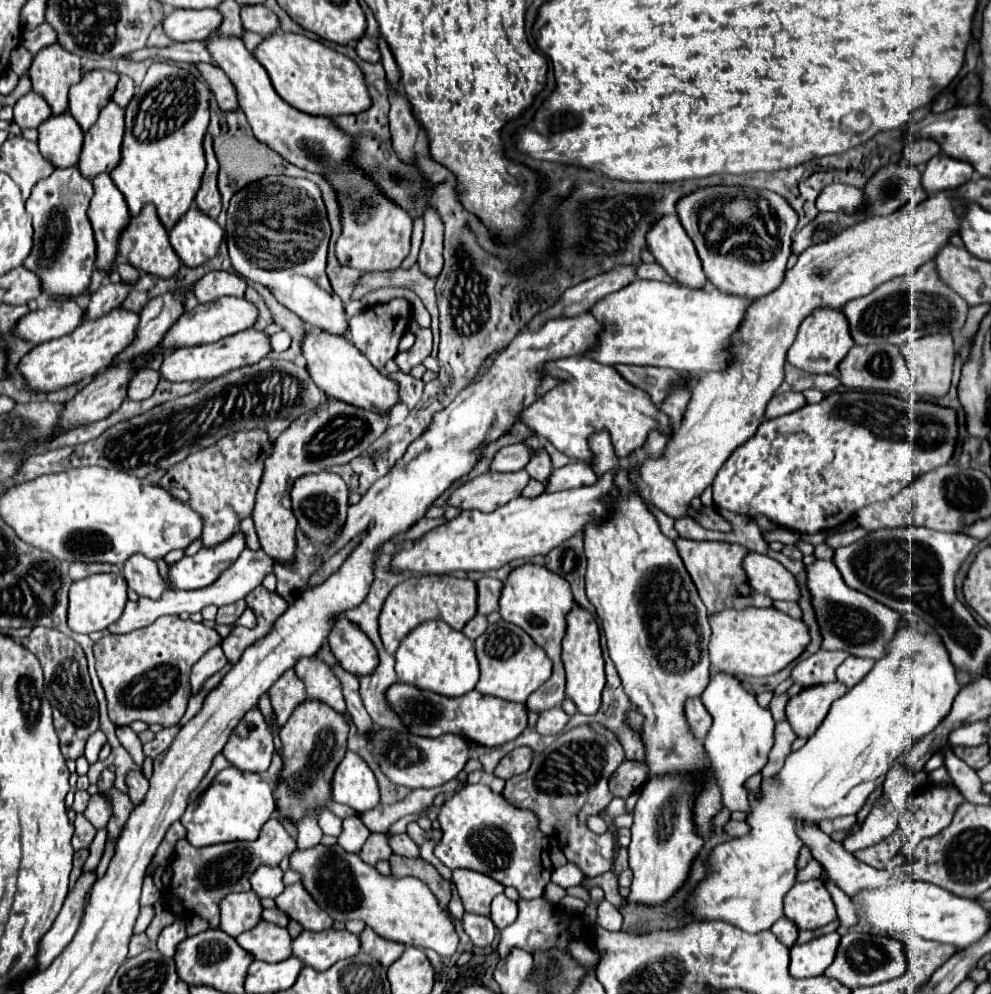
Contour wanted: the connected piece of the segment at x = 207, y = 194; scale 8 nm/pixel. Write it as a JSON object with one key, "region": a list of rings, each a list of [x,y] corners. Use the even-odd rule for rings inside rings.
{"region":[[[206,133],[204,137],[204,151],[206,151],[206,171],[204,171],[204,177],[202,177],[202,185],[196,193],[196,199],[194,203],[198,205],[200,211],[204,211],[208,217],[216,219],[220,215],[220,209],[222,209],[222,201],[220,201],[220,193],[218,193],[218,185],[216,185],[216,177],[218,177],[218,161],[214,157],[214,151],[212,151],[212,137],[210,133]]]}

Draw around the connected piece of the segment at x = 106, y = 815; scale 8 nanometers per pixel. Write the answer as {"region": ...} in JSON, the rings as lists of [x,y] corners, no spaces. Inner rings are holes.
{"region":[[[98,793],[98,795],[90,797],[90,803],[88,803],[86,811],[84,811],[84,817],[86,817],[96,829],[102,829],[102,827],[106,827],[108,819],[110,819],[110,813],[112,813],[112,807],[110,807],[108,799]]]}

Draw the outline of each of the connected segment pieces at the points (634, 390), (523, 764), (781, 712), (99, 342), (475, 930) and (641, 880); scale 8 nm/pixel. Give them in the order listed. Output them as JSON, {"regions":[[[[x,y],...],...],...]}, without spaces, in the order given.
{"regions":[[[[566,357],[548,361],[546,371],[562,379],[562,383],[540,397],[534,405],[524,409],[520,419],[530,425],[538,437],[548,439],[570,459],[590,461],[594,453],[590,451],[588,439],[598,431],[610,433],[618,459],[626,459],[630,453],[642,449],[650,431],[672,431],[670,417],[652,403],[646,391],[630,385],[614,367],[600,365],[590,357]]],[[[518,747],[514,751],[510,751],[494,769],[494,777],[500,777],[500,779],[510,779],[514,775],[520,775],[520,773],[526,773],[526,769],[530,767],[530,761],[532,761],[532,751],[528,747]]],[[[786,692],[781,695],[773,696],[769,705],[769,709],[776,721],[782,721],[782,719],[786,719],[785,706],[788,700],[789,698]]],[[[124,307],[112,309],[110,313],[106,313],[106,317],[84,319],[70,335],[36,345],[28,355],[24,355],[18,369],[26,377],[30,389],[44,393],[64,389],[72,383],[90,381],[94,375],[114,363],[114,359],[134,341],[138,321],[138,313]]],[[[466,913],[462,919],[462,927],[464,927],[464,931],[470,937],[474,947],[488,947],[494,941],[496,927],[490,921],[490,917]]],[[[654,777],[640,789],[640,799],[634,807],[632,841],[628,845],[630,869],[634,873],[630,903],[636,905],[664,905],[688,879],[692,861],[700,853],[704,841],[694,835],[692,821],[692,791],[696,781],[692,777]]]]}

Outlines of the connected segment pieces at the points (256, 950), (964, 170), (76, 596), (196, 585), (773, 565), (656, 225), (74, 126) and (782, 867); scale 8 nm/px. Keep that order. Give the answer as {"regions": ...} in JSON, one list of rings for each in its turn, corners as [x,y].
{"regions":[[[[258,921],[250,931],[238,935],[236,941],[254,959],[266,963],[278,963],[292,955],[292,939],[288,931],[268,921]]],[[[938,153],[926,163],[922,171],[922,187],[926,189],[928,195],[934,195],[940,193],[942,189],[958,187],[970,181],[970,177],[974,177],[972,165],[966,165],[964,161],[954,161],[952,157]]],[[[102,573],[90,575],[86,579],[74,581],[70,587],[70,605],[68,605],[68,625],[76,633],[104,631],[108,625],[118,621],[124,605],[128,603],[128,585],[124,573]]],[[[236,533],[236,537],[224,541],[218,549],[200,549],[194,557],[182,557],[178,563],[170,565],[170,581],[176,589],[204,589],[238,559],[244,547],[244,535]]],[[[748,553],[744,561],[744,569],[746,569],[750,585],[758,593],[764,593],[774,601],[800,599],[800,587],[796,583],[796,577],[786,567],[782,567],[776,559],[768,555],[760,555],[760,553]]],[[[664,215],[660,219],[656,219],[650,227],[650,231],[646,233],[646,243],[650,253],[656,257],[656,261],[666,269],[666,273],[680,285],[698,289],[706,285],[706,275],[702,273],[702,265],[698,259],[698,253],[694,249],[694,243],[690,241],[690,237],[686,235],[684,227],[680,225],[680,219],[676,215]]],[[[70,113],[52,115],[38,127],[38,147],[60,169],[76,165],[82,151],[82,129]]],[[[912,625],[898,629],[892,641],[886,645],[884,657],[876,661],[874,669],[858,685],[848,689],[844,697],[834,701],[818,731],[806,741],[802,749],[790,753],[782,771],[778,777],[774,777],[774,789],[766,793],[766,785],[762,785],[762,799],[756,799],[750,793],[752,811],[746,821],[752,831],[750,835],[722,843],[712,851],[712,857],[708,859],[710,875],[696,887],[694,903],[688,905],[694,921],[720,919],[746,933],[760,933],[770,929],[774,921],[784,915],[782,899],[794,885],[798,871],[796,859],[798,851],[802,849],[802,841],[796,835],[798,823],[804,821],[818,825],[822,819],[858,813],[868,795],[884,783],[886,773],[898,755],[916,739],[930,733],[950,713],[958,691],[960,683],[956,681],[956,669],[940,637],[934,633],[918,633],[918,629]]]]}

